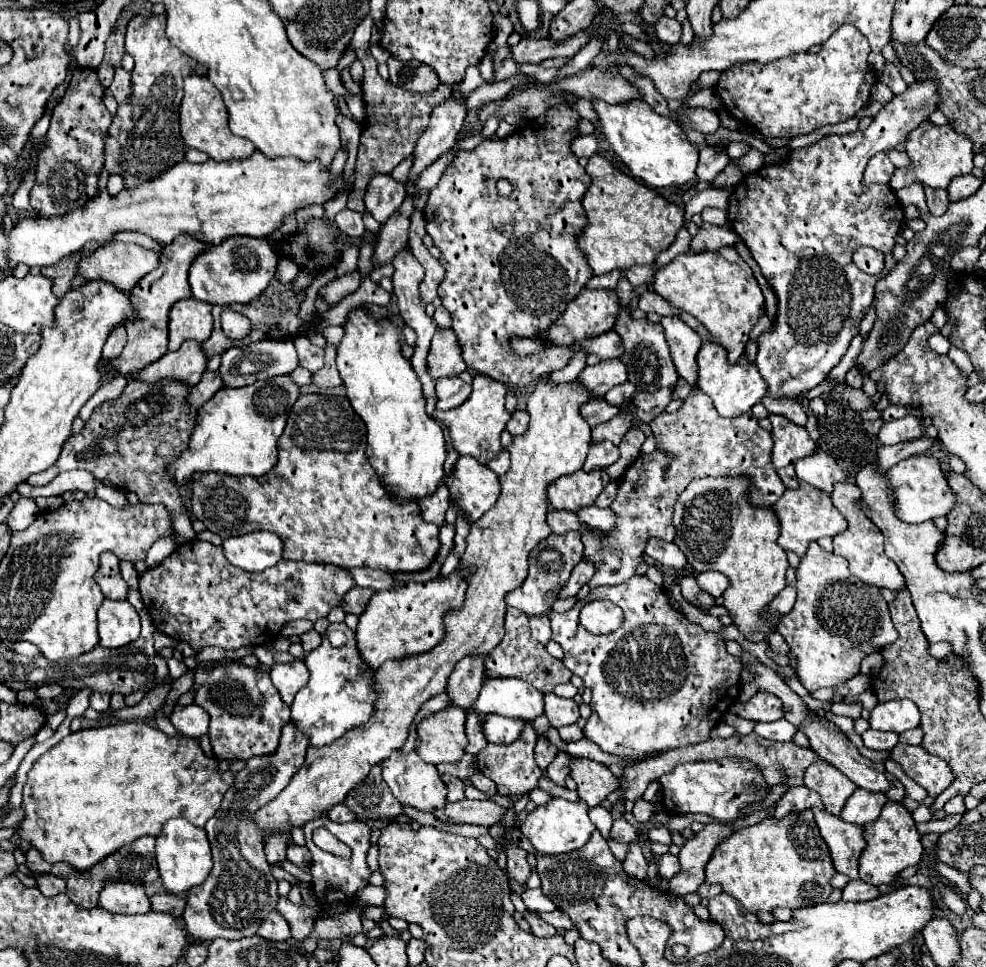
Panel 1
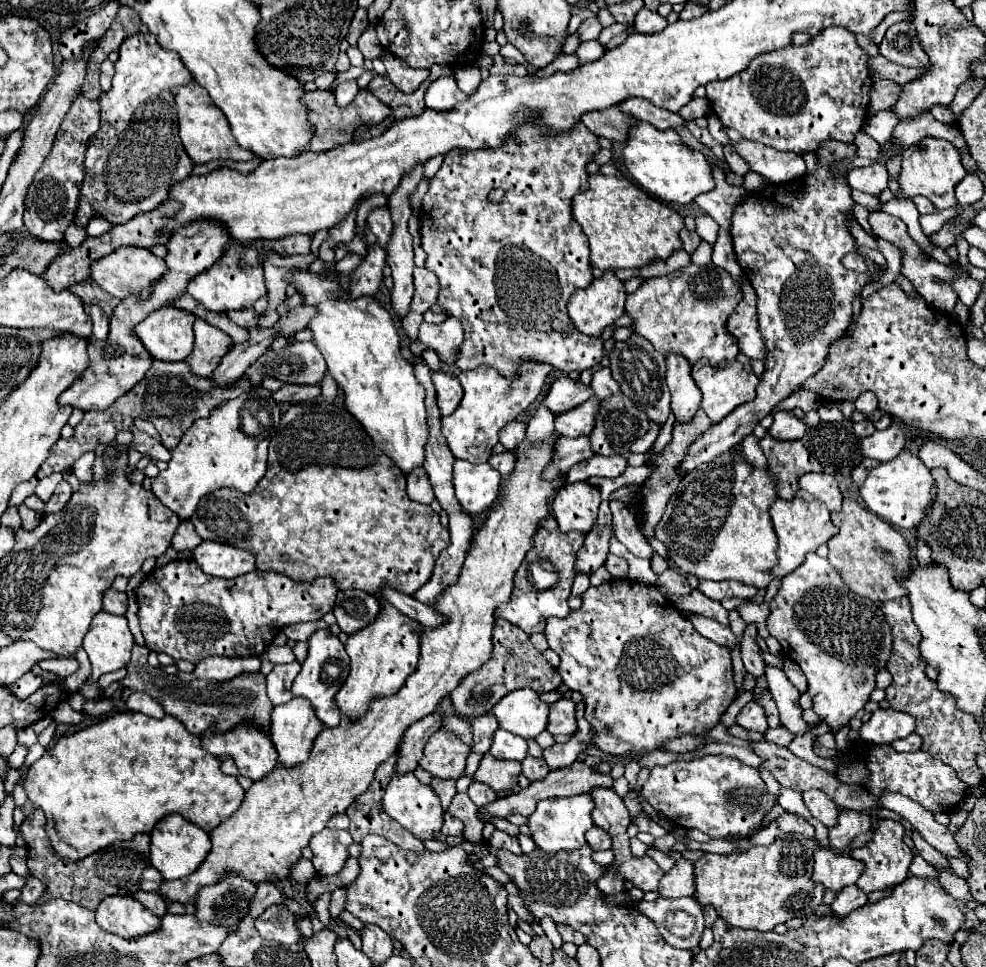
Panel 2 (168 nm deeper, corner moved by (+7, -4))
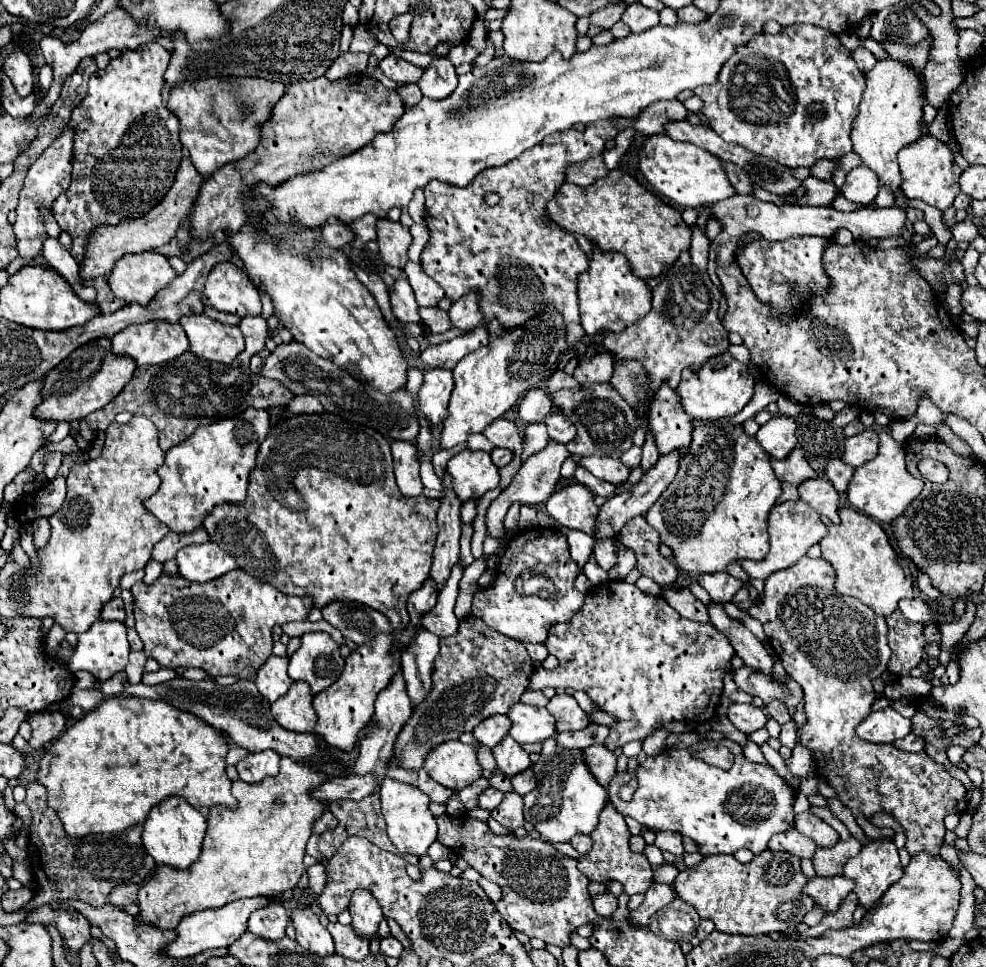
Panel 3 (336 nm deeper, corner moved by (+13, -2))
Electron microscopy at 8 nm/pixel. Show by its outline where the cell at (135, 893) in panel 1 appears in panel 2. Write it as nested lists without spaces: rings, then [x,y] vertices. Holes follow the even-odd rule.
[[[108,896],[96,908],[96,922],[102,930],[132,940],[160,928],[160,918],[132,896]]]

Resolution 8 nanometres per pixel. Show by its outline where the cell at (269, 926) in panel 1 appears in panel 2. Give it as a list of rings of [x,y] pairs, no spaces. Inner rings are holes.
[[[284,904],[268,906],[258,918],[256,928],[264,940],[274,940],[280,944],[296,944],[300,940],[300,930],[296,928],[294,914]]]

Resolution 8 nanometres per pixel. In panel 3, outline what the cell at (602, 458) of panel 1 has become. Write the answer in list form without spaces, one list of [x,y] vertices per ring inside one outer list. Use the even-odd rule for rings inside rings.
[[[586,456],[578,460],[578,466],[586,468],[590,474],[594,474],[600,480],[606,480],[614,486],[620,486],[628,480],[630,470],[614,458],[604,458],[604,456]]]

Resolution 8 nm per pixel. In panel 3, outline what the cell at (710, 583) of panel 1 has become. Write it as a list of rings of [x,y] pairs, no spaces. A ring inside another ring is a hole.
[[[716,572],[716,574],[702,574],[698,584],[710,594],[710,598],[714,602],[724,602],[724,600],[732,600],[732,596],[744,586],[742,580],[724,574],[724,572]]]

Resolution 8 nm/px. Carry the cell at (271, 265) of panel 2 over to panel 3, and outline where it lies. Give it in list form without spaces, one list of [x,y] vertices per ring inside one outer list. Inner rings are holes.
[[[248,316],[240,322],[240,332],[244,334],[245,348],[232,364],[214,364],[198,360],[190,352],[184,352],[178,360],[156,364],[156,366],[138,366],[134,378],[126,388],[104,408],[92,412],[84,420],[90,424],[92,432],[106,430],[118,412],[130,412],[132,416],[148,416],[152,422],[166,422],[166,446],[176,446],[186,440],[198,426],[218,422],[226,416],[234,416],[246,406],[268,408],[268,406],[286,406],[294,394],[288,388],[282,388],[278,380],[270,380],[258,374],[250,374],[248,358],[264,348],[268,338],[268,320],[260,316]]]

